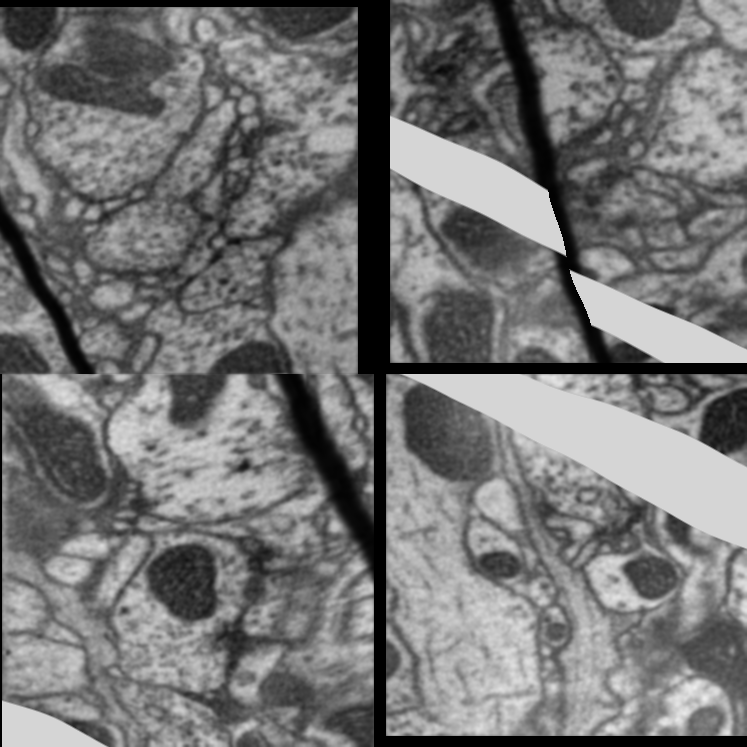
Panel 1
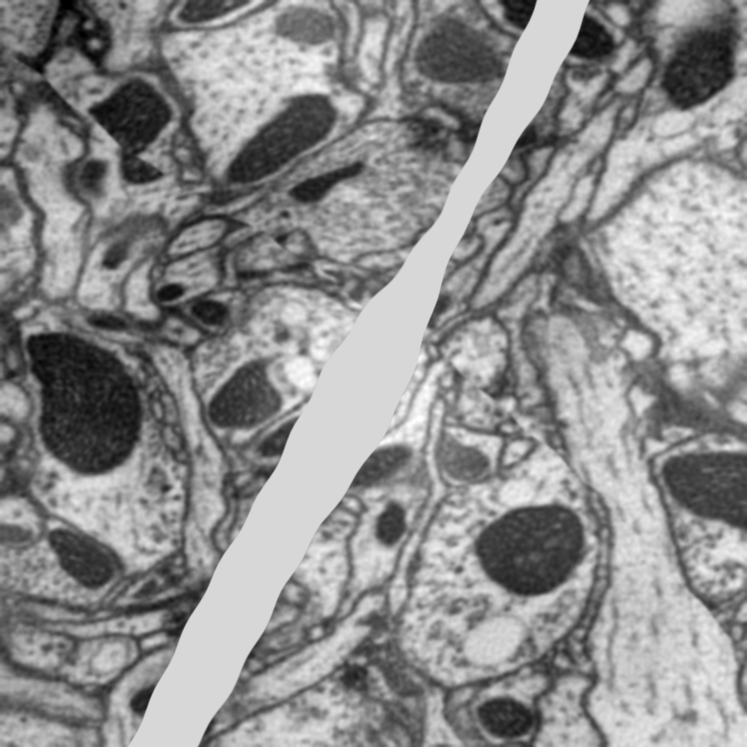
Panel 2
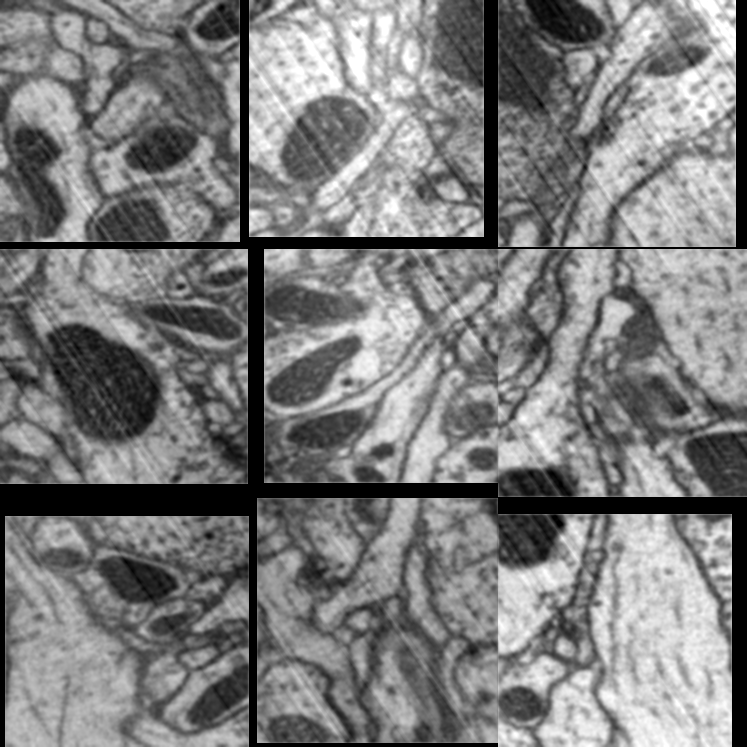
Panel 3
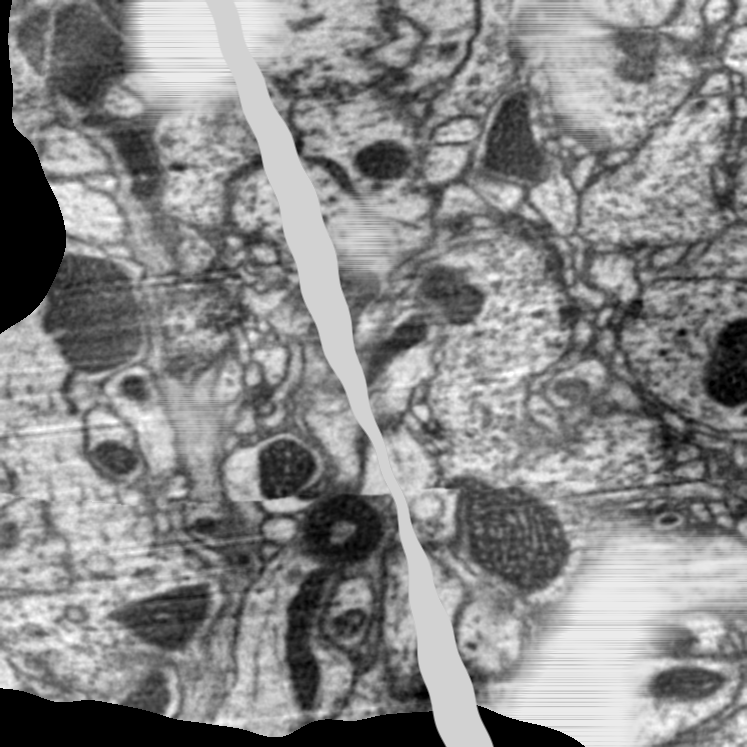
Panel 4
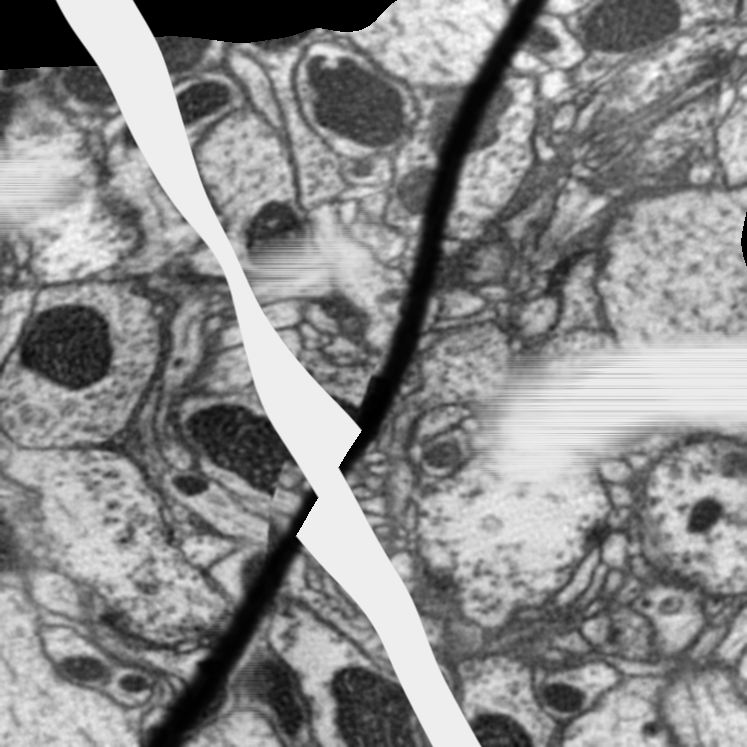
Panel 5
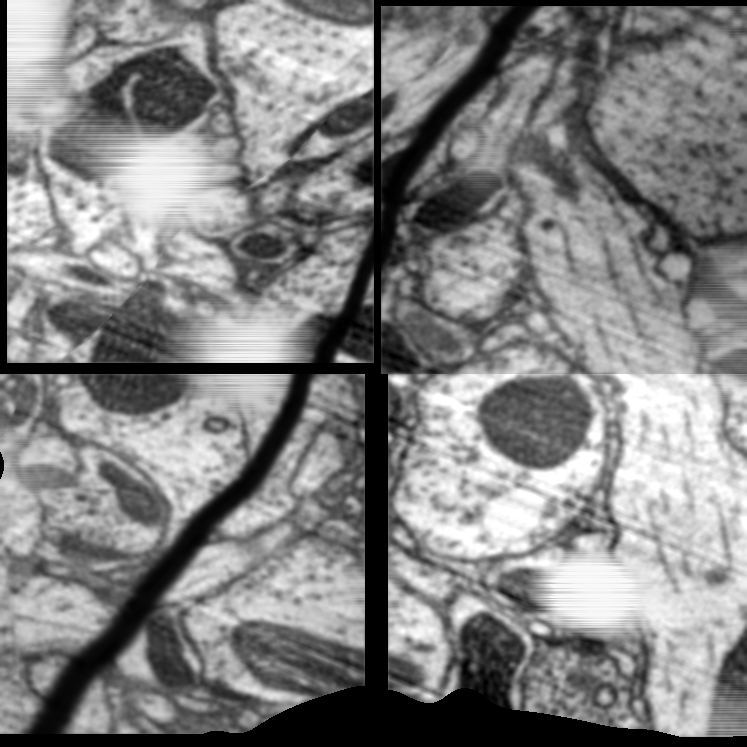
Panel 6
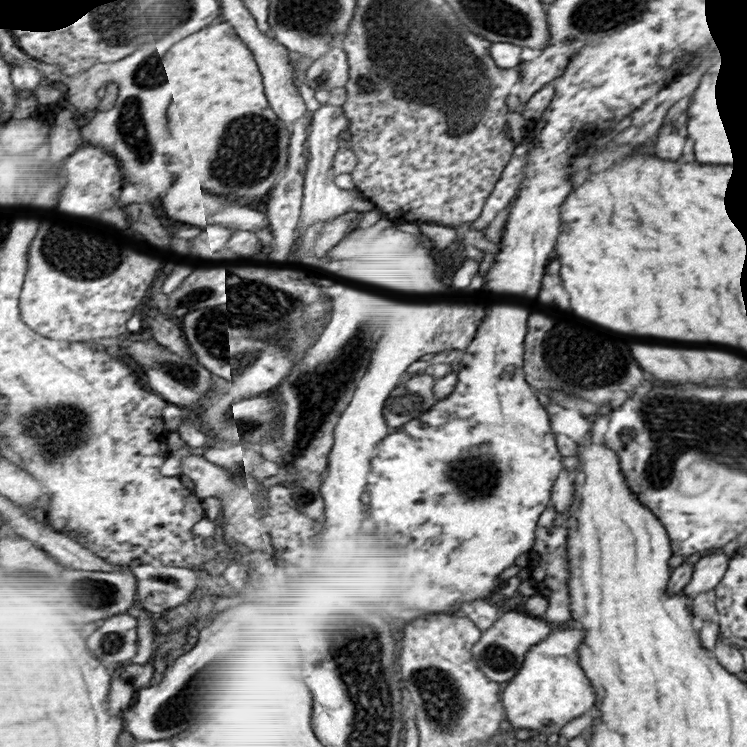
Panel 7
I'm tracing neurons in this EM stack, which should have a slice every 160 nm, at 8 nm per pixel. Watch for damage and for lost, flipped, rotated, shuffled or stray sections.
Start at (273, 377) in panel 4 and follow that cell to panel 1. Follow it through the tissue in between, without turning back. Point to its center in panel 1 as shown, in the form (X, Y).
(667, 399)

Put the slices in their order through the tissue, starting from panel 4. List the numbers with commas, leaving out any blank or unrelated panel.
4, 1, 5, 7, 3, 2, 6

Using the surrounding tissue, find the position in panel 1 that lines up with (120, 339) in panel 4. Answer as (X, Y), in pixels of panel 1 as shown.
(488, 456)

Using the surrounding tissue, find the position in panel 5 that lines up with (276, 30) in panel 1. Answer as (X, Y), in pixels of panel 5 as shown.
(606, 49)

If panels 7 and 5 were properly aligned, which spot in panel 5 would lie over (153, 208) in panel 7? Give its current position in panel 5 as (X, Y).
(151, 268)

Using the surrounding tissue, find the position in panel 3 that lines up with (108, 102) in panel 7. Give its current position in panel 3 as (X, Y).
(178, 43)

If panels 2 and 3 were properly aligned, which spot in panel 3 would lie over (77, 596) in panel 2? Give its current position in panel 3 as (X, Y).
(118, 619)

